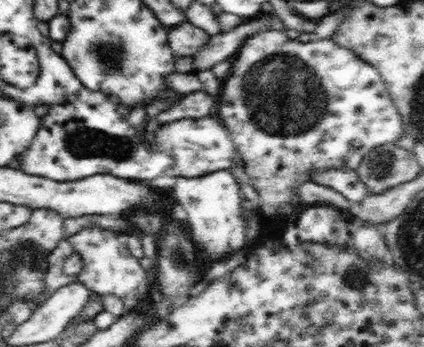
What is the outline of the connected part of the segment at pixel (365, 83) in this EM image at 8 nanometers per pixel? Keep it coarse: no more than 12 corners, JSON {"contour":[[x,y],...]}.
{"contour":[[268,28],[218,96],[255,207],[404,133],[380,73]]}

